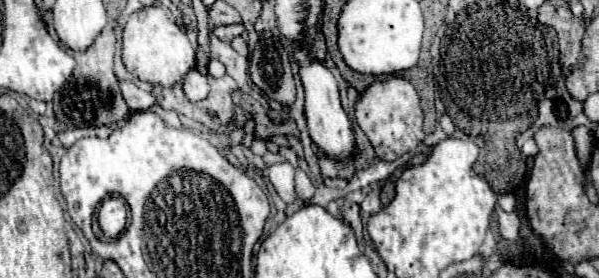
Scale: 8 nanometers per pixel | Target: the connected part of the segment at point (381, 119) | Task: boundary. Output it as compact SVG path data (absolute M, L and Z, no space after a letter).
M392 75L384 81L374 81L356 101L354 115L358 121L358 127L366 133L370 139L376 155L384 161L394 161L402 153L412 151L424 141L422 131L422 109L420 109L420 97L412 83L404 77Z

